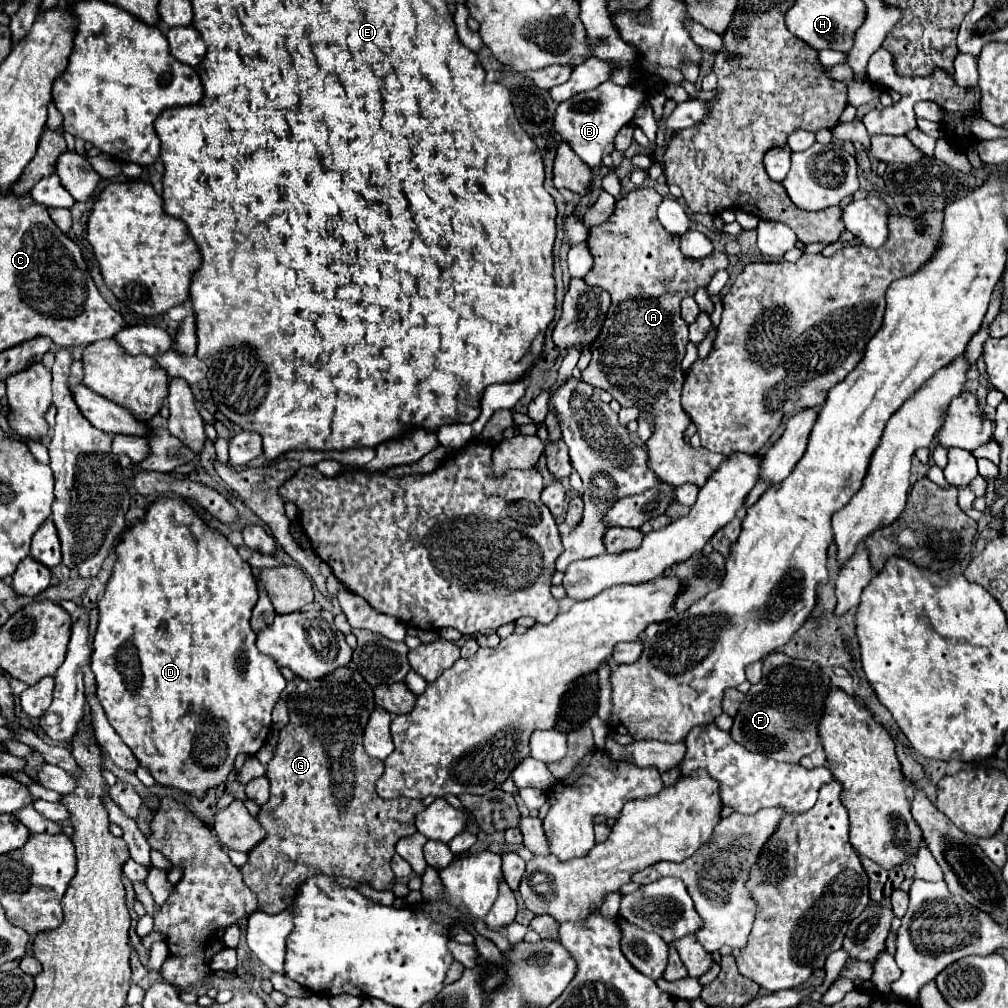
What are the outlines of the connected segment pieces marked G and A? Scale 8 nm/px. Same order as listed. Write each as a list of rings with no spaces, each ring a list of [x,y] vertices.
[[[340,666],[340,670],[334,670],[328,678],[318,678],[316,682],[294,676],[294,684],[296,690],[286,698],[290,722],[280,730],[274,758],[266,766],[270,800],[260,806],[256,816],[260,826],[264,826],[266,836],[252,848],[252,852],[248,852],[248,862],[240,868],[244,884],[258,896],[260,910],[268,914],[278,914],[288,908],[298,894],[298,886],[302,886],[308,876],[316,874],[348,876],[374,890],[386,890],[394,884],[394,874],[390,870],[394,846],[400,838],[416,832],[414,816],[424,810],[420,800],[384,800],[374,790],[384,764],[364,752],[362,734],[376,702],[374,688],[364,682],[358,670]]]
[[[634,188],[616,202],[614,214],[606,222],[592,226],[588,232],[586,244],[594,258],[594,266],[584,276],[584,282],[606,290],[612,296],[612,304],[596,342],[592,344],[592,360],[588,368],[582,370],[582,380],[594,388],[610,392],[622,408],[638,408],[642,414],[650,414],[654,418],[654,432],[646,442],[648,468],[662,482],[668,482],[676,488],[682,484],[694,484],[702,488],[706,478],[720,466],[726,456],[708,452],[706,448],[696,450],[688,442],[684,442],[684,428],[688,426],[688,416],[680,406],[680,392],[684,382],[682,360],[686,352],[684,346],[688,344],[688,324],[680,316],[680,302],[686,294],[694,296],[698,286],[708,286],[712,276],[728,266],[728,256],[724,252],[712,252],[702,260],[686,258],[680,252],[678,236],[664,230],[664,226],[656,218],[656,208],[660,202],[662,196],[654,188]]]

